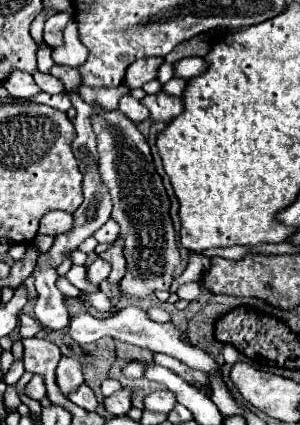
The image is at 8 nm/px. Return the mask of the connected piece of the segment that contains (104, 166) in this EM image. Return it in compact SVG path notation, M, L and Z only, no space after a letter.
M92 104L92 108L94 114L90 120L98 142L98 172L112 196L112 220L120 224L118 238L124 242L126 274L118 284L120 292L124 296L146 298L156 290L170 290L174 270L182 264L182 256L170 218L170 198L154 168L150 146L120 110L106 110L98 104Z

